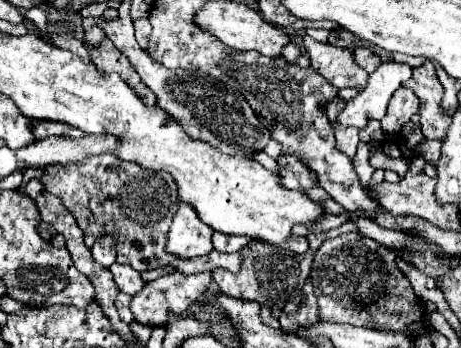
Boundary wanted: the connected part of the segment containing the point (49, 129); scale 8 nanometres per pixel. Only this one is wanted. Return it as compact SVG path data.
M31 123L31 131L35 131L35 139L45 139L49 135L65 135L71 139L79 139L85 135L83 131L67 127L65 123Z

